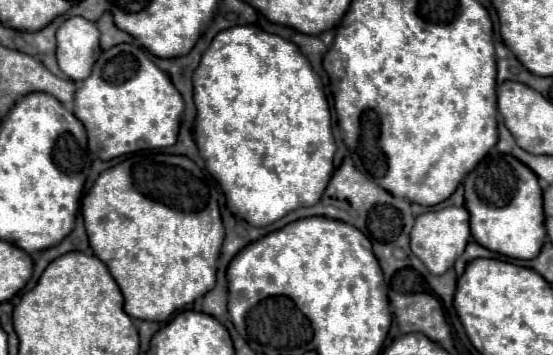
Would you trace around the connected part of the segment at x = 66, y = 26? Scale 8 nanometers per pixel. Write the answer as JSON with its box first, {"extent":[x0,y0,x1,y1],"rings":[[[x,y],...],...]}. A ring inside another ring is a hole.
{"extent":[56,17,100,81],"rings":[[[70,17],[60,25],[56,33],[56,59],[72,81],[82,81],[92,73],[92,65],[100,55],[98,39],[100,31],[96,23],[84,17]]]}

